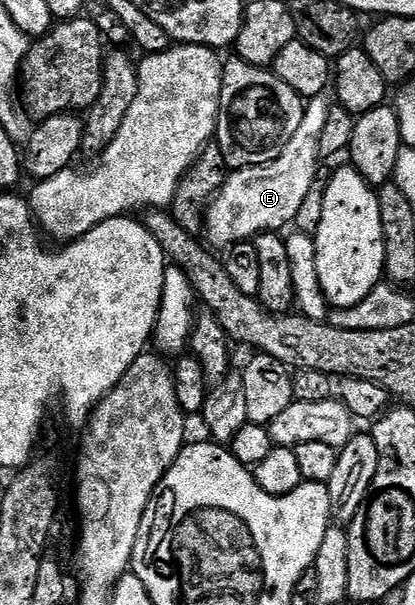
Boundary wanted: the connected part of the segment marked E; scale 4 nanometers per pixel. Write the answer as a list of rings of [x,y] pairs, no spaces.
[[[322,94],[307,100],[304,108],[304,117],[298,130],[291,137],[291,141],[284,147],[279,148],[278,156],[275,156],[269,165],[256,165],[246,167],[227,176],[223,186],[217,192],[215,198],[210,202],[205,215],[205,236],[208,235],[207,242],[211,245],[226,245],[233,247],[237,243],[249,242],[264,232],[279,232],[286,225],[291,226],[304,203],[310,187],[315,179],[315,175],[320,166],[318,155],[320,153],[320,140],[328,127],[330,119],[329,96]]]

